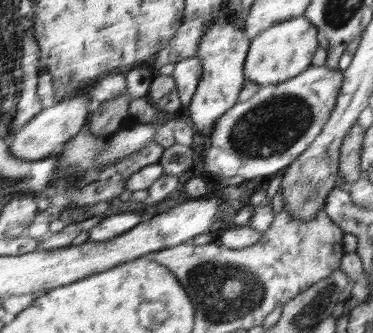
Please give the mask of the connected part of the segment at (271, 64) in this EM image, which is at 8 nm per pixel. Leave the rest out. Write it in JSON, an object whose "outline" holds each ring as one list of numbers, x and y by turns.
{"outline":[[304,16,294,17,273,25,265,33,250,40,250,50,244,66,244,74,249,81,262,85,275,85,279,82,298,77,304,70,310,68,312,56,319,46,318,28]]}

